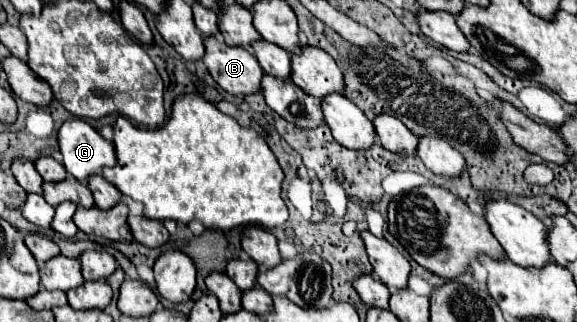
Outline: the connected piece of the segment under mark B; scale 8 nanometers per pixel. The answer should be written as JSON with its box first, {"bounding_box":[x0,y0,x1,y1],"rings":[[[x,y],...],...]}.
{"bounding_box":[201,37,263,95],"rings":[[[205,37],[205,55],[201,61],[205,63],[215,83],[231,95],[251,95],[261,89],[263,69],[245,47],[227,47],[227,43],[221,37]]]}

